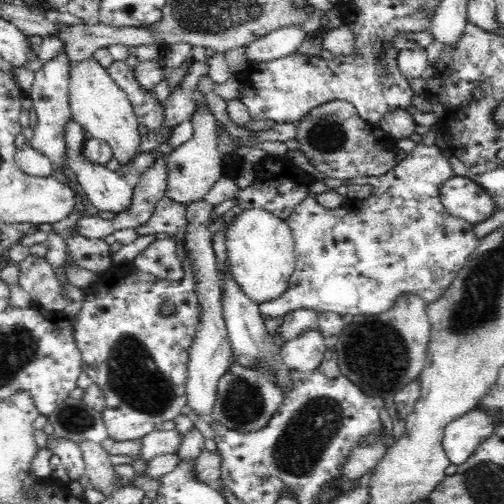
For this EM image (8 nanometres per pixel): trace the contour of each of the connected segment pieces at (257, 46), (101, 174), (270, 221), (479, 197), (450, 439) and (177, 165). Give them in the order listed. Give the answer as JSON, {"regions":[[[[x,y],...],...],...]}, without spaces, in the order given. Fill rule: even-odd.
{"regions":[[[[298,27],[279,29],[248,44],[248,47],[245,48],[246,58],[248,62],[252,63],[278,60],[284,56],[296,53],[306,38],[307,34],[304,32],[304,29]]],[[[70,118],[66,121],[64,132],[64,143],[66,143],[66,157],[72,172],[76,174],[76,178],[84,189],[88,200],[99,211],[108,211],[115,214],[126,210],[130,206],[134,185],[133,180],[123,177],[118,171],[112,171],[98,163],[90,162],[84,157],[84,144],[89,138],[87,132],[82,125],[78,124],[74,119]]],[[[249,208],[234,217],[226,229],[227,262],[230,273],[235,282],[238,282],[246,296],[260,304],[278,298],[290,288],[290,275],[296,264],[295,240],[289,224],[272,212],[262,208]]],[[[454,175],[440,188],[441,203],[454,217],[476,225],[496,210],[493,198],[477,182],[466,176]]],[[[476,408],[448,423],[442,446],[451,464],[466,462],[478,444],[494,432],[498,419],[497,412]]],[[[204,104],[202,108],[196,108],[192,116],[194,136],[182,146],[178,146],[167,157],[167,189],[165,195],[182,204],[188,204],[192,201],[204,199],[210,187],[222,176],[222,158],[224,155],[218,150],[217,138],[214,117],[212,111]]]]}

